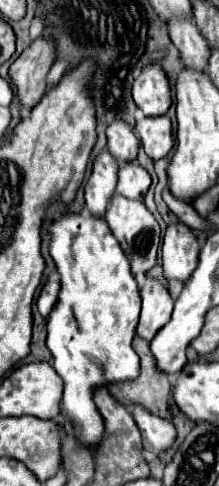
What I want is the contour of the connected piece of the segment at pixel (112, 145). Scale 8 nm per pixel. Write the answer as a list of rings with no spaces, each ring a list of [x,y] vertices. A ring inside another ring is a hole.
[[[111,123],[111,127],[107,127],[107,151],[117,161],[135,161],[139,139],[133,127],[127,123]]]

